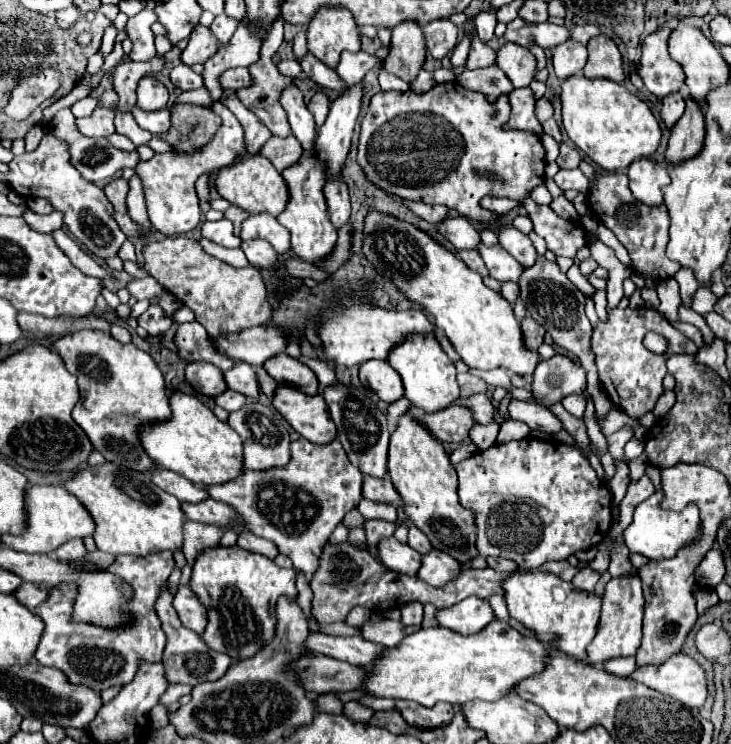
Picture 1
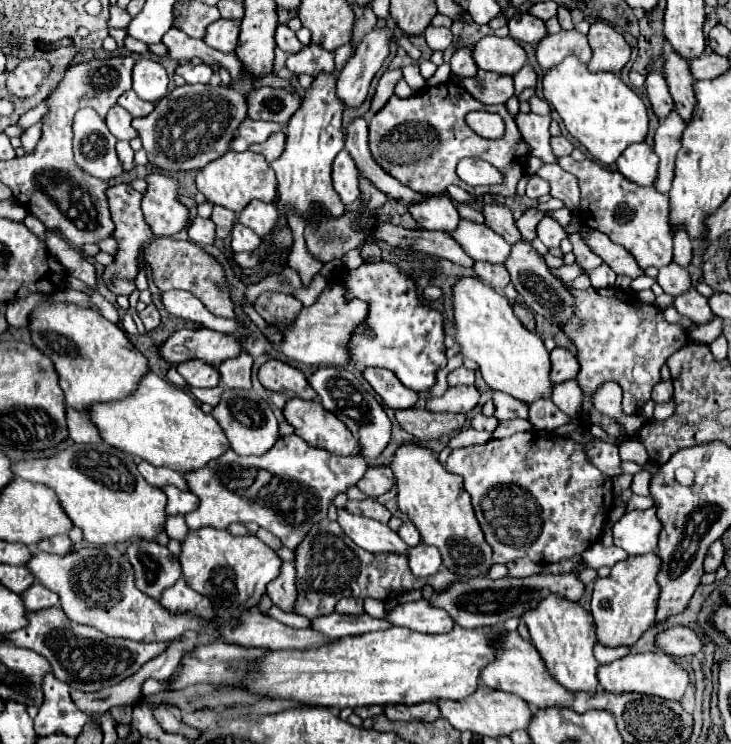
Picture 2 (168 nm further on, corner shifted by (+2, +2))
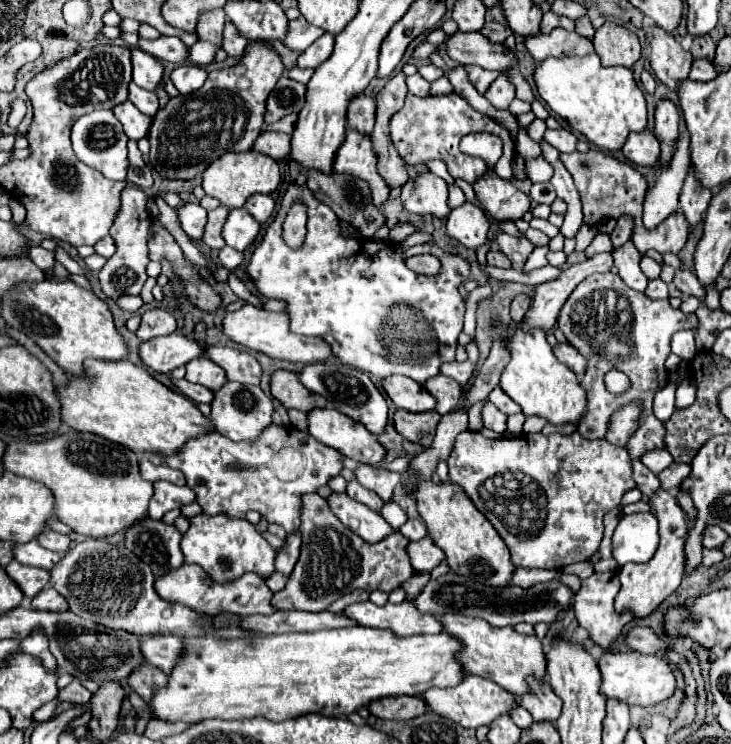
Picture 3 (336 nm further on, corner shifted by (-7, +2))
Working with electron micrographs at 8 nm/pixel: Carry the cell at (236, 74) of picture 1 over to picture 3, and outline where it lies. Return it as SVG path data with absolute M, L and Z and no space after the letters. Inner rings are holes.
M161 35L157 41L139 41L139 47L147 53L151 53L153 57L161 59L161 61L169 61L175 65L183 65L189 59L189 47L179 39L179 37L165 37Z

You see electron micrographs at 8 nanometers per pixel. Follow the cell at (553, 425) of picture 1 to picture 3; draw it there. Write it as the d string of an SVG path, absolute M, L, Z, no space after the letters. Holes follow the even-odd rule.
M497 387L497 389L493 389L493 391L489 393L489 401L491 401L501 413L505 413L505 415L517 415L517 413L521 413L521 407L519 407L513 399L509 399L509 395L507 395L501 387Z

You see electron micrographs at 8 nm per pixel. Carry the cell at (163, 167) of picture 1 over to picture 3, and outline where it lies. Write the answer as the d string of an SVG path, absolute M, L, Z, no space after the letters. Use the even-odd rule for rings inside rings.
M295 113L295 115L287 115L287 117L283 117L281 121L277 121L277 123L273 123L273 125L267 125L265 131L283 131L283 133L291 133L295 121L297 121L297 113Z

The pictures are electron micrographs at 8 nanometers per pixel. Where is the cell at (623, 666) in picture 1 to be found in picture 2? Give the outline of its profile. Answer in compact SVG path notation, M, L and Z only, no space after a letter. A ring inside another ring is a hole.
M596 641L596 649L594 649L594 657L600 665L616 661L628 653L630 653L628 647L606 647L606 645L600 645L600 641Z

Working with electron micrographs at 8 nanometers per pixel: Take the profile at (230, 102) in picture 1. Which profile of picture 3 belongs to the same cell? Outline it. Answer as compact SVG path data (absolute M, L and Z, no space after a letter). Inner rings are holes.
M227 23L225 33L223 33L223 49L227 51L227 55L231 59L239 59L245 51L245 45L247 45L247 39L237 35L237 29L231 23Z

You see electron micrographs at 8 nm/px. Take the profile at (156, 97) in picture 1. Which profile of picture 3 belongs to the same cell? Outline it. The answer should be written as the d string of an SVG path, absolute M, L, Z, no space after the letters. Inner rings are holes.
M133 49L131 51L131 63L133 63L133 83L147 91L157 91L161 79L163 79L163 65L153 55Z

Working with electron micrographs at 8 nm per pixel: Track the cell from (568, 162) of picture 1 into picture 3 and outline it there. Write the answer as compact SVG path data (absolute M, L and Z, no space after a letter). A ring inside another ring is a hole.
M547 129L545 131L545 139L553 147L557 147L561 153L573 153L575 151L575 145L577 145L577 137L571 131L567 131L567 129L559 129L559 131Z

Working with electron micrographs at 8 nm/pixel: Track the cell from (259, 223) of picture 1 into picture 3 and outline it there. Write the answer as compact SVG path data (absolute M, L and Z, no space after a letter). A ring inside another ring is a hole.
M257 195L257 197L251 197L247 203L245 203L247 211L255 217L255 221L259 223L267 223L267 219L273 215L273 209L275 209L275 199L271 195Z

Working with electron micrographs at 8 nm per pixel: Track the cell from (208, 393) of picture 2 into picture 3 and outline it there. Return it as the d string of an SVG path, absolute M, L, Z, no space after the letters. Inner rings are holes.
M173 379L173 383L179 387L179 391L185 395L185 397L189 397L191 401L195 401L195 403L209 403L209 401L213 401L213 397L215 397L215 393L213 391L209 391L207 387L203 387L203 385L193 385L193 383L189 383L187 379L181 379L181 381L175 381Z

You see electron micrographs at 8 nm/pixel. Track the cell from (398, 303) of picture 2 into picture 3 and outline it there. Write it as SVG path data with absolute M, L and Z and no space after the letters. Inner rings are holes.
M289 185L263 241L253 251L247 273L255 279L263 297L287 301L287 313L291 315L291 329L295 333L325 337L333 353L345 365L367 371L379 379L405 375L423 385L427 379L439 375L443 363L455 361L457 337L463 329L465 315L465 303L457 287L469 279L469 263L461 255L447 253L429 243L397 253L389 243L361 241L359 237L353 241L341 239L337 215L327 205L321 205L307 187ZM293 203L307 207L307 237L299 249L287 247L281 239L281 225ZM423 253L431 253L441 261L437 275L417 275L405 267L405 257ZM401 309L417 309L417 313L429 321L429 329L433 329L433 337L437 337L437 349L433 349L433 353L421 353L421 357L399 363L401 349L389 347L389 317L401 313Z

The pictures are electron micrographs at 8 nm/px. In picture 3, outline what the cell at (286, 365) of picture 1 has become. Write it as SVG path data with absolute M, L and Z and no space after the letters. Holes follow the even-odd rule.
M277 371L273 373L271 377L271 395L275 399L281 401L283 407L293 407L293 409L299 409L303 413L315 409L315 407L325 407L327 401L317 395L317 393L311 393L309 389L305 389L299 381L299 377L291 371Z

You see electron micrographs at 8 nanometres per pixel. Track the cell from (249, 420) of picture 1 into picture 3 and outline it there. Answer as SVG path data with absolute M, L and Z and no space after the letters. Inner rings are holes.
M225 383L211 403L211 419L217 425L217 431L233 441L257 441L261 433L273 425L273 401L255 385L241 383Z

